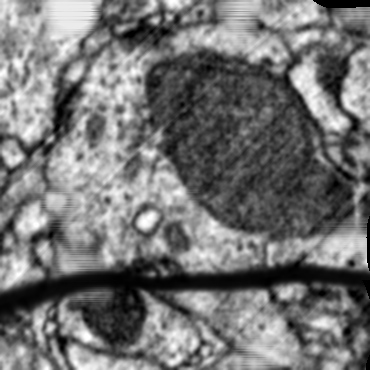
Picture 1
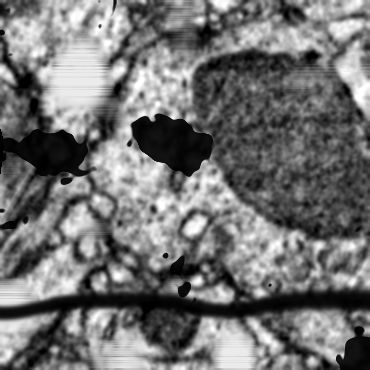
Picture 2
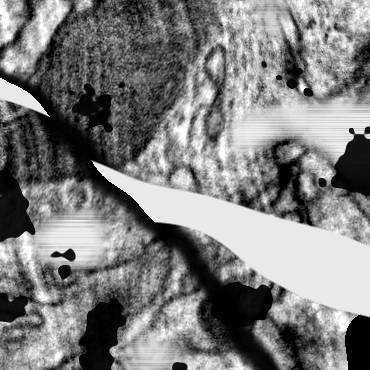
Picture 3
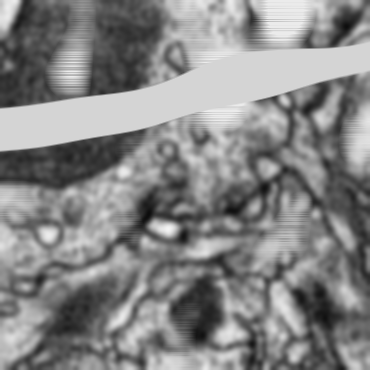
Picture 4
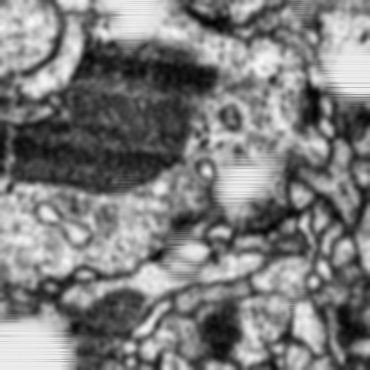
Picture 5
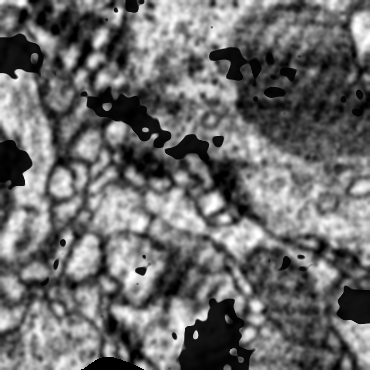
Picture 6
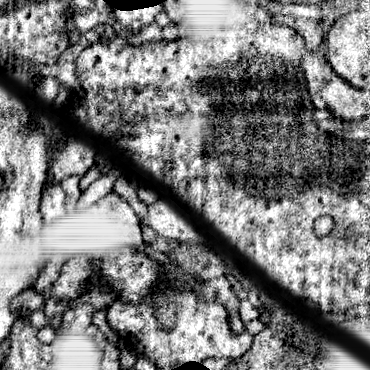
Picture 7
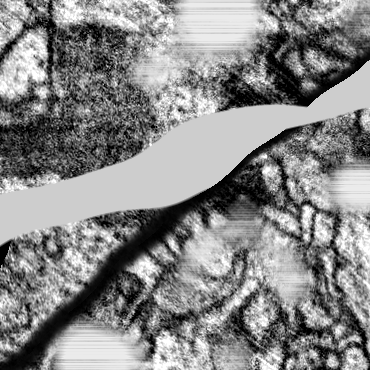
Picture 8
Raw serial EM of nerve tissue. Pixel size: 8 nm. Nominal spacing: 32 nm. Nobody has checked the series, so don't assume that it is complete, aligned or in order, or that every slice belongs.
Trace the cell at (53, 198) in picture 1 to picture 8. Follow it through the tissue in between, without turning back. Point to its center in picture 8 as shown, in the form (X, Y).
(271, 176)

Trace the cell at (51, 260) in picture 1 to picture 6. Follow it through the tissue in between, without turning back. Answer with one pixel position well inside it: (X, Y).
(86, 145)

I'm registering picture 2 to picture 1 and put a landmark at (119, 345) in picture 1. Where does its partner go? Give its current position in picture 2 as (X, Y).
(175, 351)

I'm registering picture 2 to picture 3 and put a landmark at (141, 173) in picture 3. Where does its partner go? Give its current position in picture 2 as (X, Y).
(235, 214)

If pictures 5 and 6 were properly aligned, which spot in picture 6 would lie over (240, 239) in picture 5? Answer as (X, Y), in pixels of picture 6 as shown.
(166, 183)

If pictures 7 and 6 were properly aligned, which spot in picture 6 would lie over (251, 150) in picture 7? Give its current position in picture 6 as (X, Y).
(291, 110)

